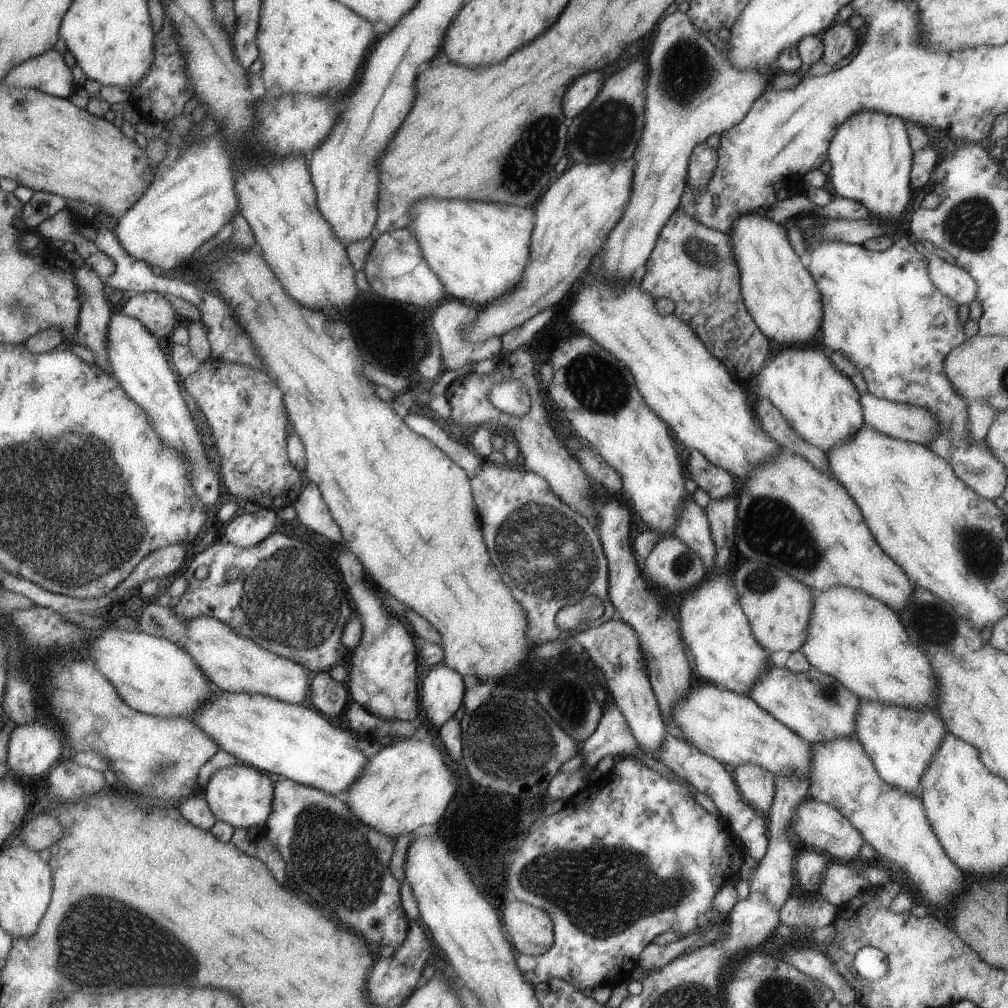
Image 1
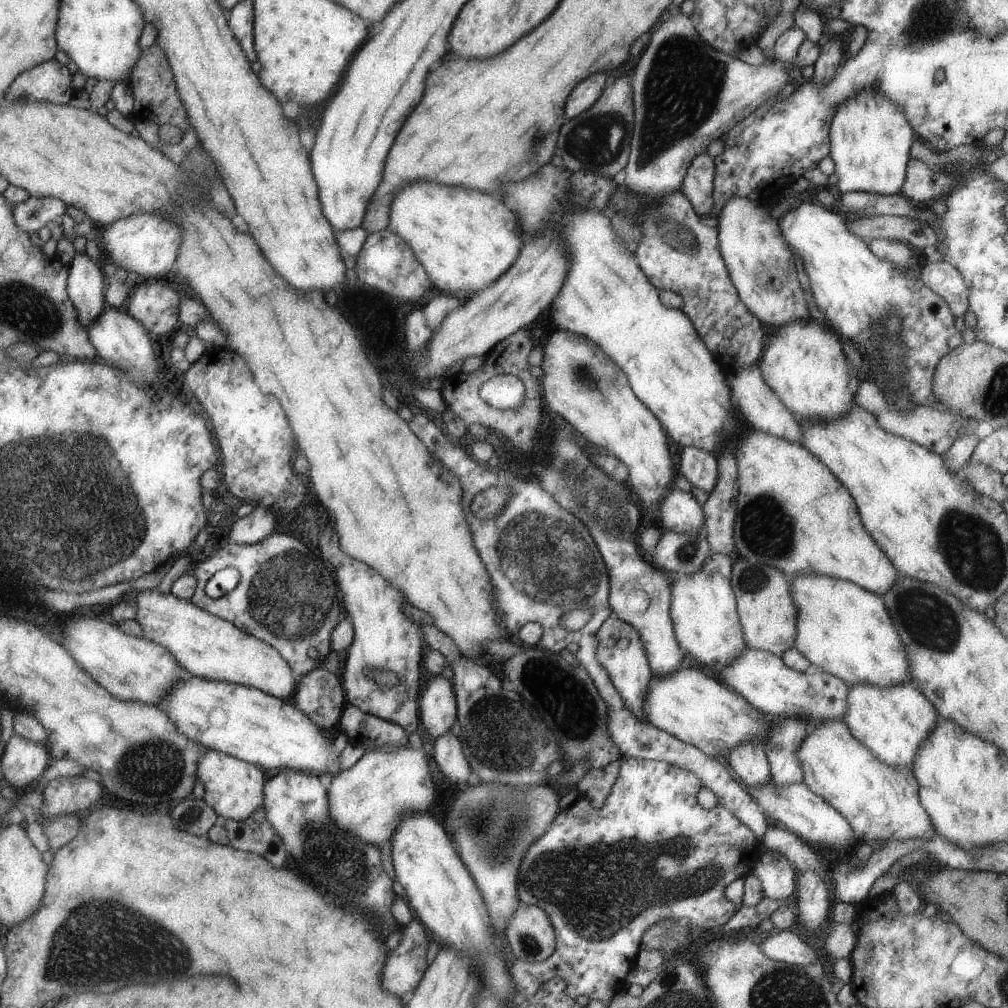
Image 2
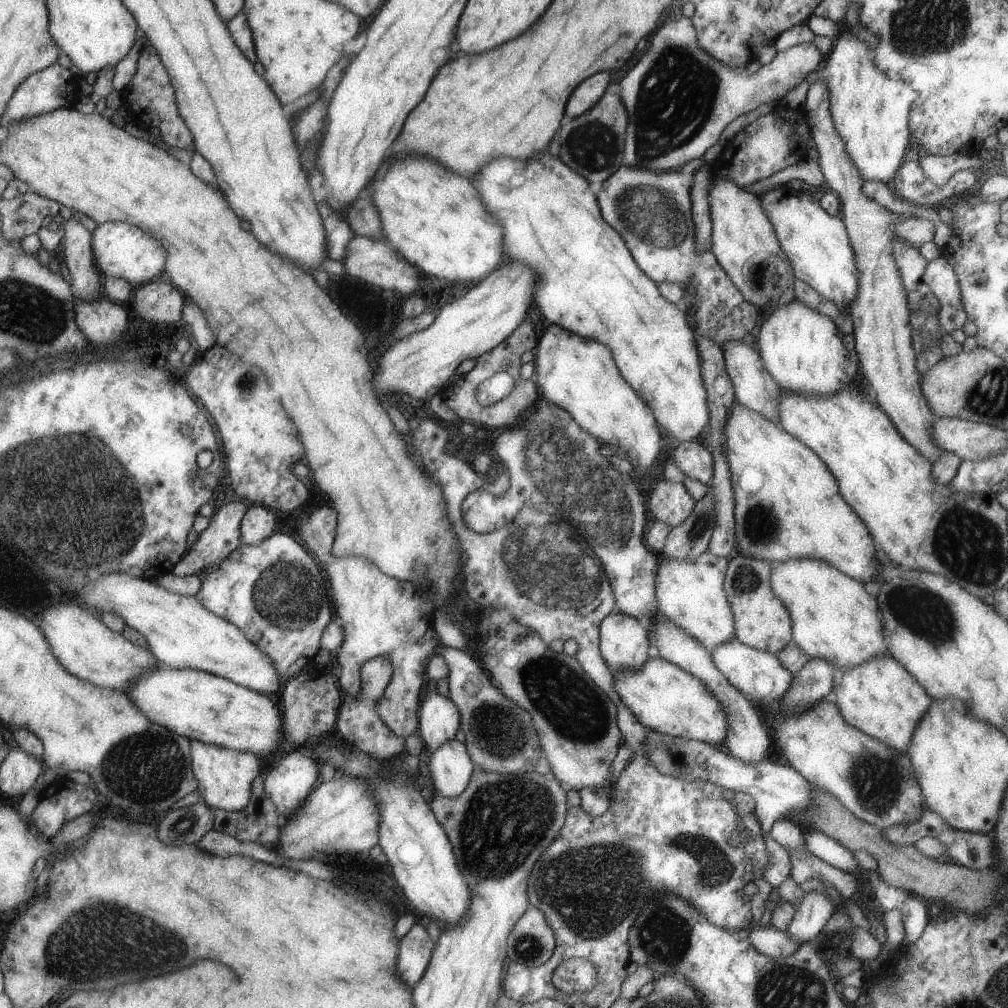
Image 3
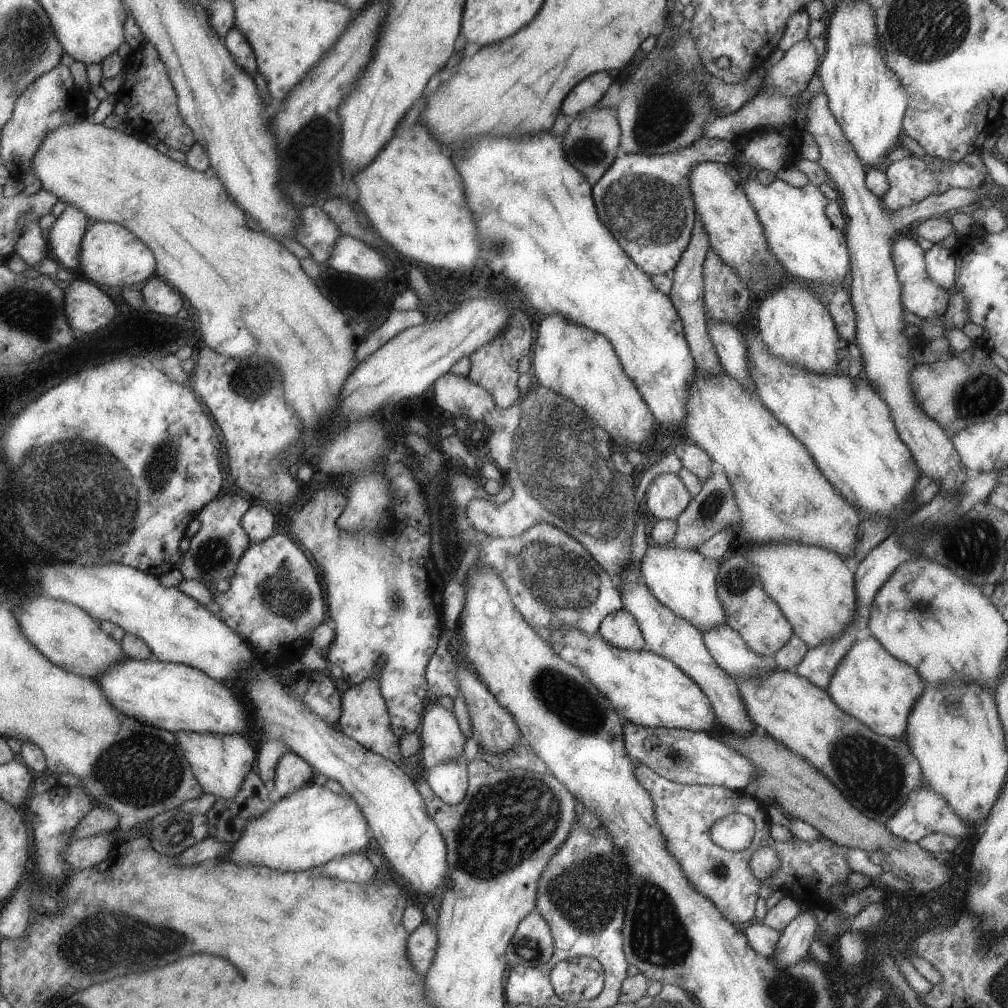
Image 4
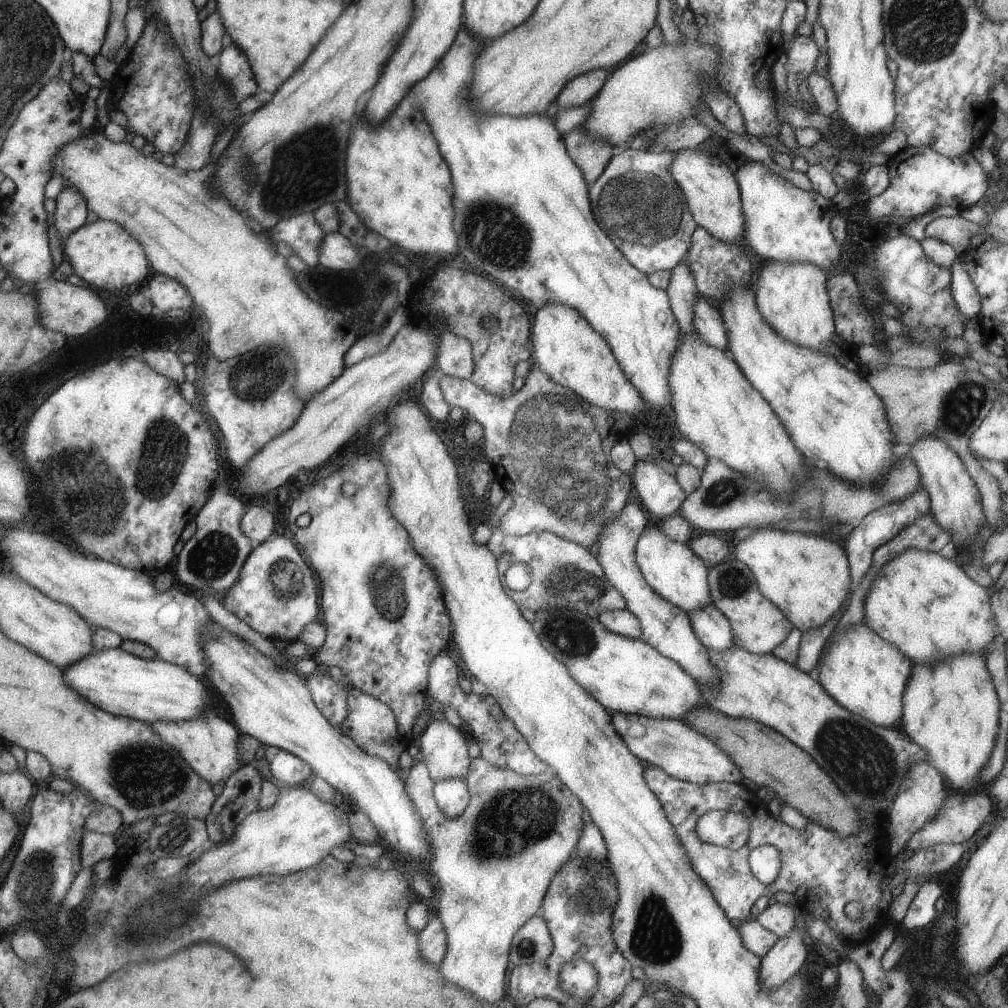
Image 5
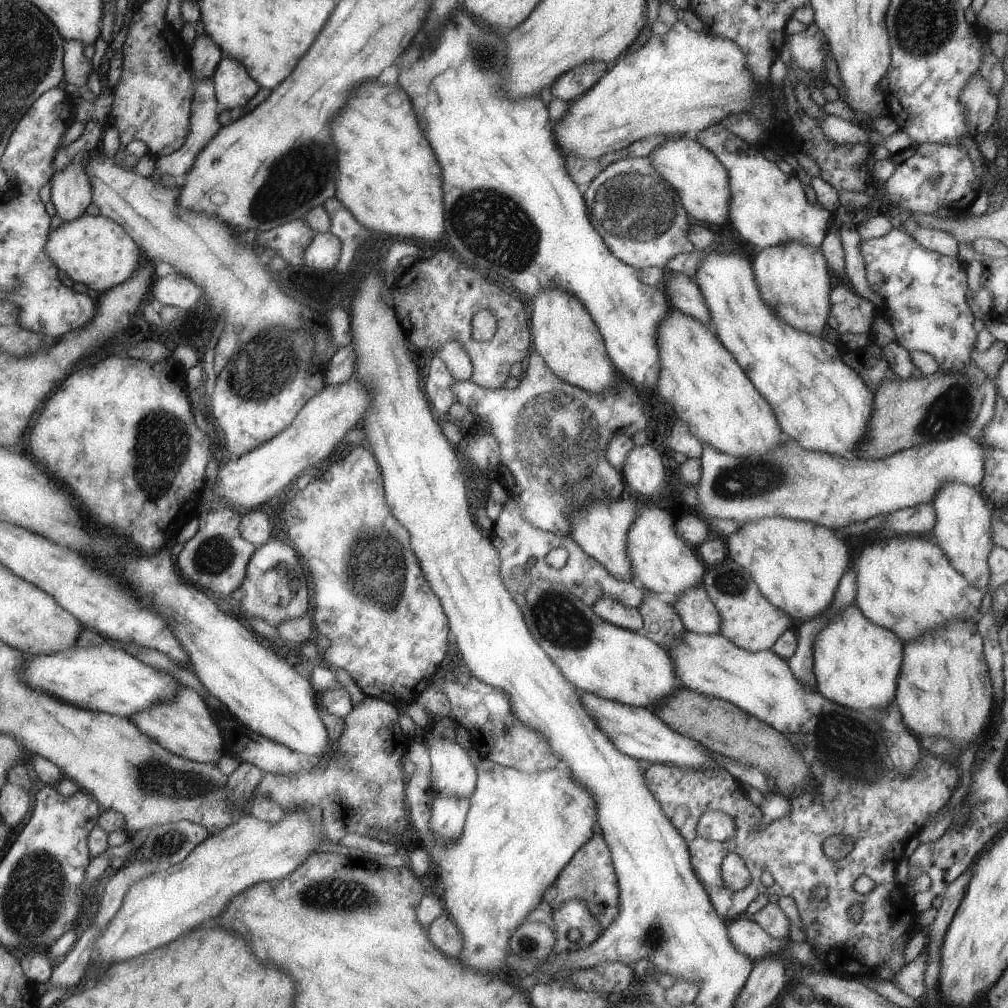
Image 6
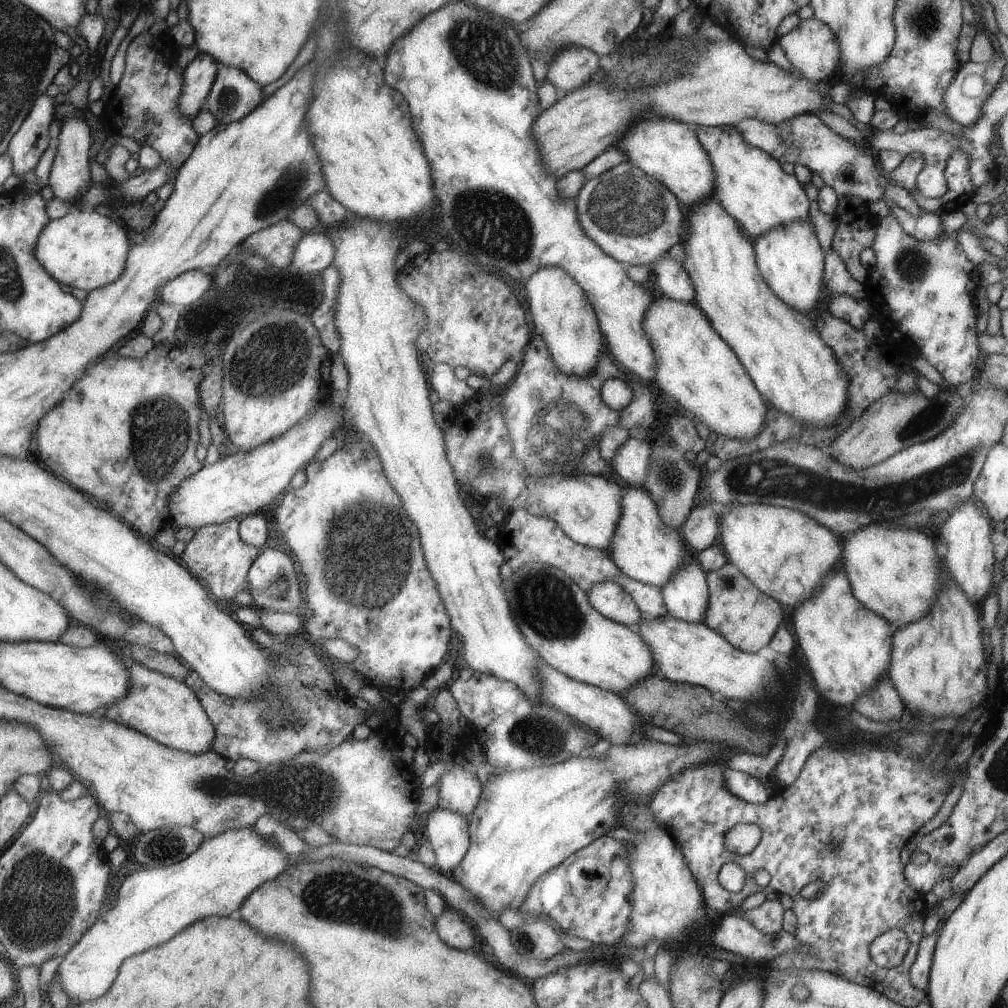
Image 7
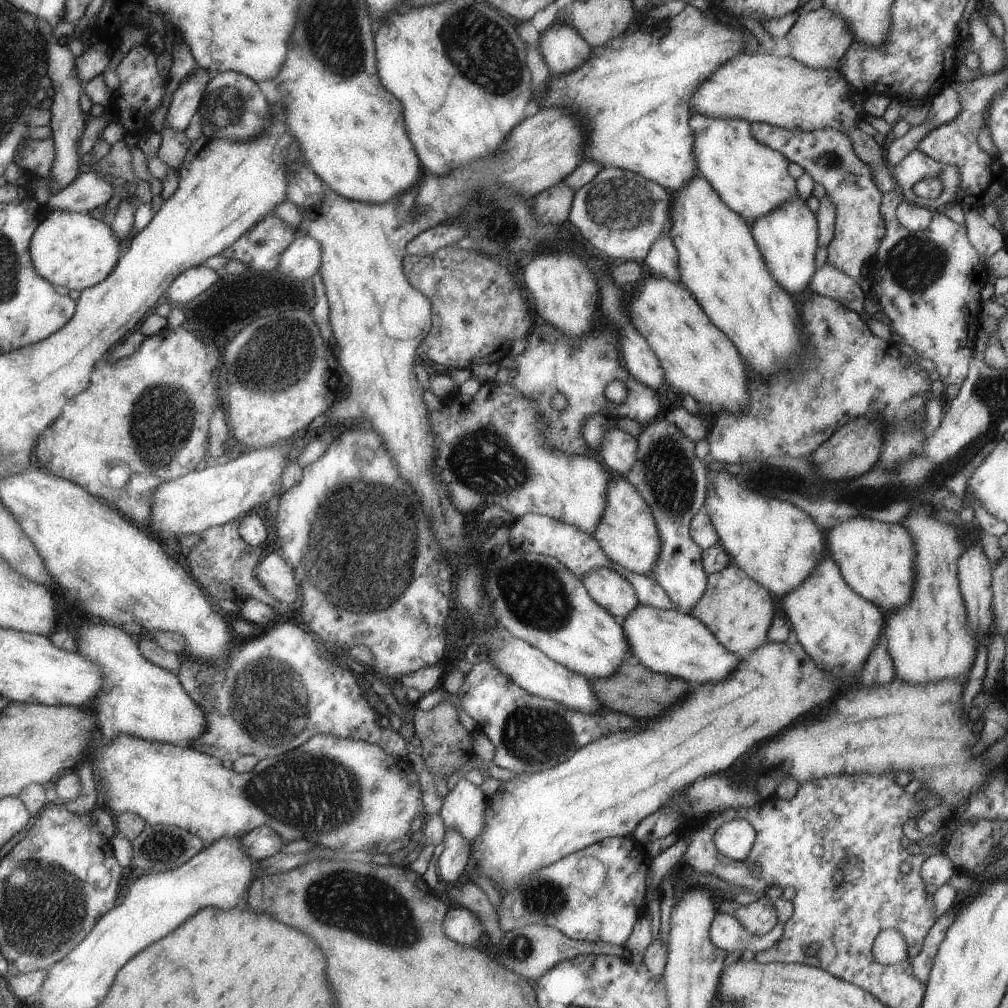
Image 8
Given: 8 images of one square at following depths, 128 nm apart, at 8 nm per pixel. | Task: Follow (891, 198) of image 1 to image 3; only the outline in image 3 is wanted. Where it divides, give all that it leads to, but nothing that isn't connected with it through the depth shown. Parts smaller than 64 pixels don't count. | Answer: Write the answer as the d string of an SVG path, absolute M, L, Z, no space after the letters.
M846 25L832 42L821 66L805 76L805 80L809 84L817 80L825 82L833 126L861 180L889 184L901 166L905 149L913 145L908 127L910 116L907 116L916 94L913 89L904 81L889 80L873 60L870 48Z

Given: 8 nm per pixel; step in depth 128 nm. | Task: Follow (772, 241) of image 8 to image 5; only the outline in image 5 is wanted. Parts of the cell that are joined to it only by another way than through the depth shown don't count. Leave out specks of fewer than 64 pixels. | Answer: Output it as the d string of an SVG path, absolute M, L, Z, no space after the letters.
M766 262L759 272L757 287L753 288L757 311L782 340L831 356L845 369L859 374L861 362L855 356L855 346L845 343L835 333L825 275L826 272L814 264Z

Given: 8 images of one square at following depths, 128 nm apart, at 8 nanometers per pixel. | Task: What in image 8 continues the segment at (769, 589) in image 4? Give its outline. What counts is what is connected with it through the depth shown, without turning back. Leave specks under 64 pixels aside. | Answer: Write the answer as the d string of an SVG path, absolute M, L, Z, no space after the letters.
M710 458L705 461L708 468L708 485L704 507L717 533L717 544L727 551L732 564L738 565L749 578L755 580L766 591L773 592L775 596L785 596L785 592L797 588L797 584L801 584L801 580L805 580L805 576L809 576L809 572L827 555L823 531L807 513L799 510L794 504L777 498L765 498L759 491L739 484L733 478L733 474L729 474L723 468L725 464Z

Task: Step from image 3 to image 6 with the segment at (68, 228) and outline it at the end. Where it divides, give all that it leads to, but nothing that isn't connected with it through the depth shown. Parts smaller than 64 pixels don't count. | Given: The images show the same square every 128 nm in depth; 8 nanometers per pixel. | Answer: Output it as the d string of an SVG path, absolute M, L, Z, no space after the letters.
M86 154L74 156L63 170L53 170L53 176L49 180L50 201L62 222L81 216L92 202L91 184L83 168L84 157Z

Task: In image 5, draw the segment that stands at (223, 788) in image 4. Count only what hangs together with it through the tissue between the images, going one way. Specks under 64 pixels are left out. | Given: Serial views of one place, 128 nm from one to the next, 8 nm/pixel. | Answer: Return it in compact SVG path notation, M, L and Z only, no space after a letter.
M211 709L204 711L202 716L196 720L175 723L156 721L149 726L208 785L212 786L217 782L225 781L243 766L239 762L239 754L237 754L237 743L240 736L237 728L231 721L223 720Z

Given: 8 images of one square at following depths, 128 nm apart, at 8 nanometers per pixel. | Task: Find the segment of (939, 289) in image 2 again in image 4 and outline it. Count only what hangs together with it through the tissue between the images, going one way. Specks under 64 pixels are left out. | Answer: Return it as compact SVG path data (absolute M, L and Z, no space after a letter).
M935 243L924 252L924 261L929 278L945 292L953 292L956 274L952 249Z

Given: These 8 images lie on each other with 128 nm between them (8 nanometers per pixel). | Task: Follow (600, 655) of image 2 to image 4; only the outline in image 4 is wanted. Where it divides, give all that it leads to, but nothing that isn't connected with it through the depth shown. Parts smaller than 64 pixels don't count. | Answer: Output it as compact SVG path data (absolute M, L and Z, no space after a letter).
M621 608L601 619L598 634L607 644L619 650L641 650L644 640L633 616Z

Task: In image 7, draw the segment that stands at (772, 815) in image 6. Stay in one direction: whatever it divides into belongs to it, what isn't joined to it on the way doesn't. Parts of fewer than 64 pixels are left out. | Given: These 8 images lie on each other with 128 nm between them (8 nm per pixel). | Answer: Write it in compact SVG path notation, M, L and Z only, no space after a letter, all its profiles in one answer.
M723 768L721 772L725 790L729 790L733 796L749 804L763 803L769 796L772 796L772 788L765 786L765 781L759 781L744 772Z

